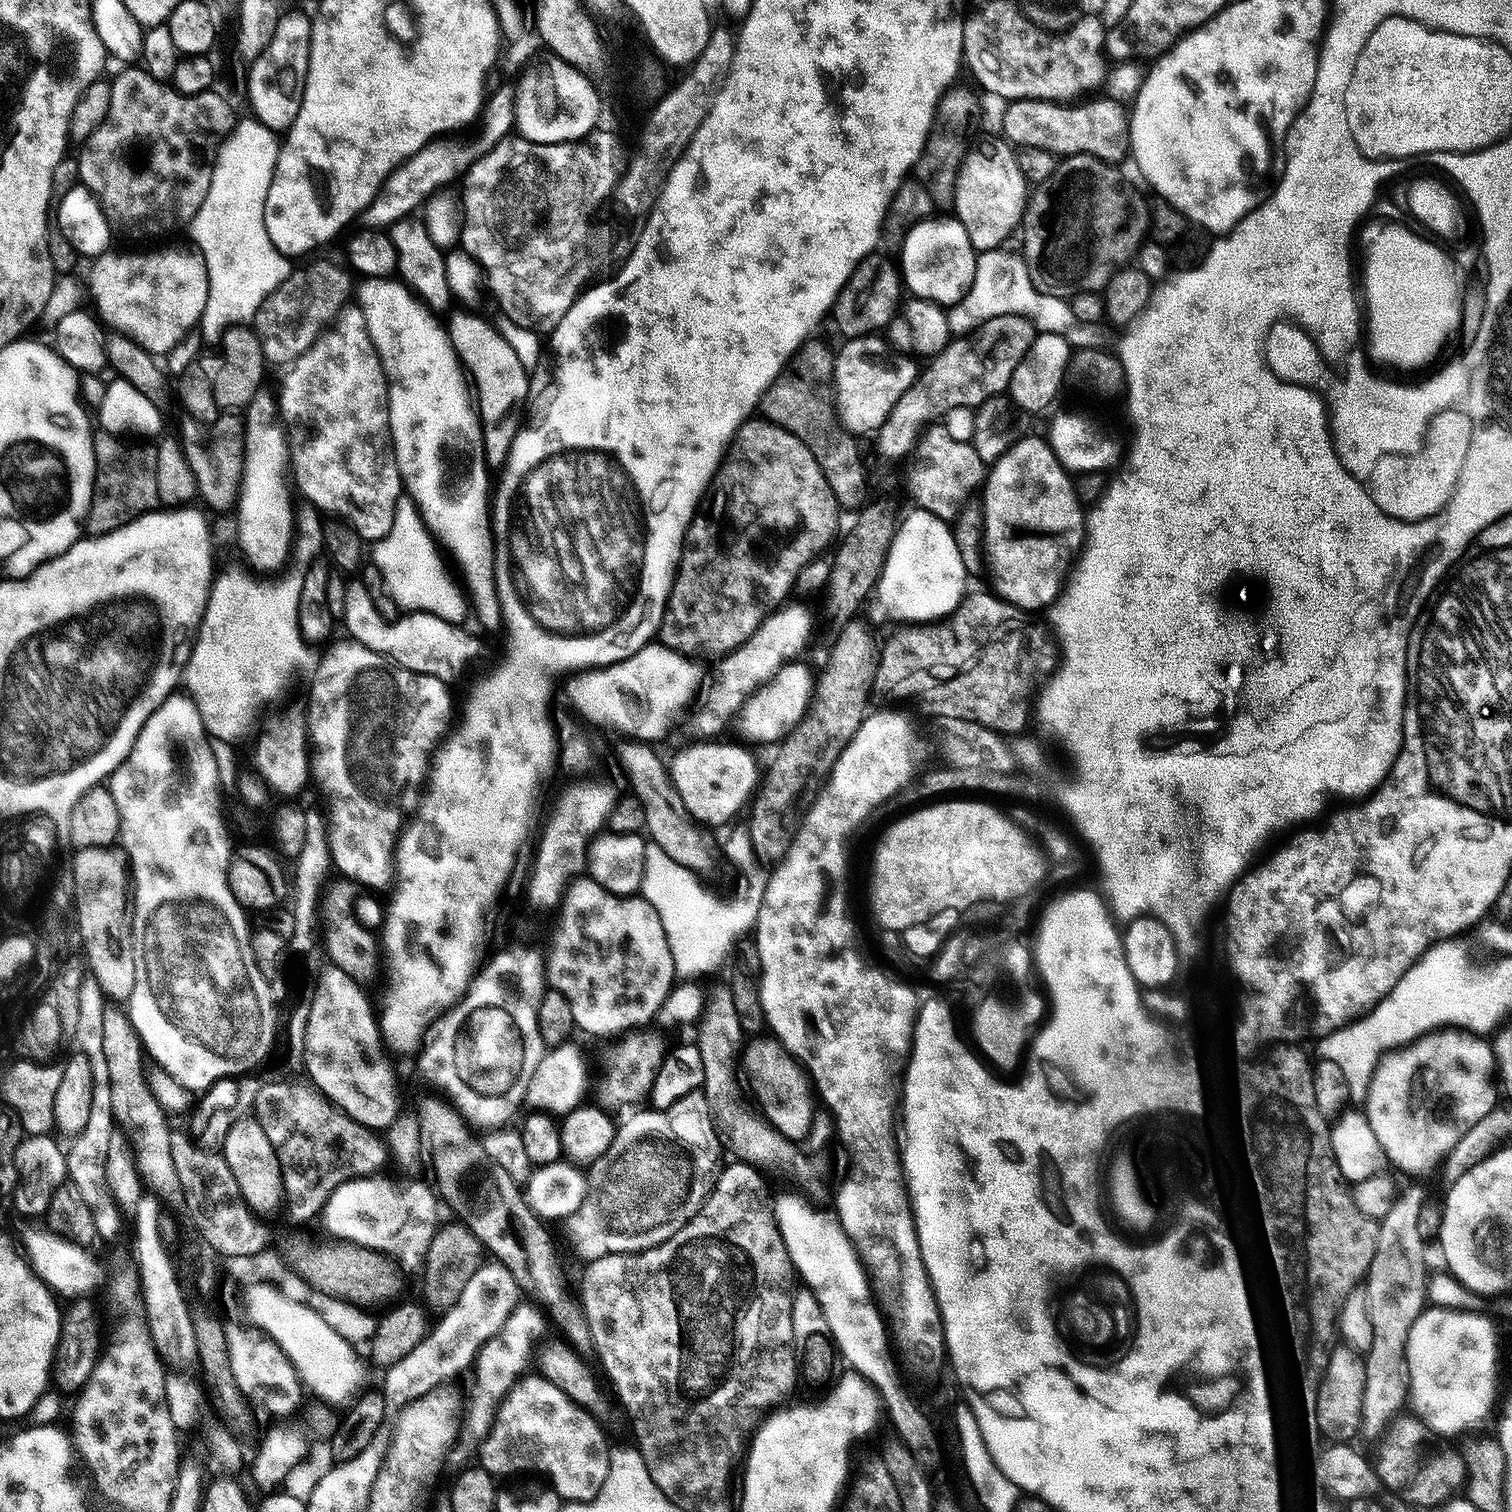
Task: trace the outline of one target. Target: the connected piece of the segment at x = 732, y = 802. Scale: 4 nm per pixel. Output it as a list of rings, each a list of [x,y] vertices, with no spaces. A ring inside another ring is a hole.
[[[700,742],[684,748],[670,760],[673,786],[681,795],[693,819],[704,826],[724,824],[740,807],[751,801],[758,787],[756,760],[736,744]]]

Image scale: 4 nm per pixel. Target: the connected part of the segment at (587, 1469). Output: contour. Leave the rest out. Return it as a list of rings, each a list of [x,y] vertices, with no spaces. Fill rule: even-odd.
[[[525,1374],[500,1401],[486,1437],[488,1453],[478,1464],[497,1478],[519,1468],[537,1468],[548,1475],[547,1483],[556,1489],[561,1501],[593,1500],[610,1475],[608,1440],[600,1427],[600,1420],[571,1400],[554,1382],[539,1374]]]

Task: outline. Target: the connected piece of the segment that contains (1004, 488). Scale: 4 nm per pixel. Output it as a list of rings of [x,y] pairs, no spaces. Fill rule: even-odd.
[[[1025,435],[1006,454],[1002,454],[987,469],[982,485],[984,505],[984,543],[987,575],[992,575],[991,591],[1006,602],[1032,614],[1047,609],[1060,595],[1062,581],[1069,575],[1084,546],[1085,509],[1076,497],[1076,485],[1067,468],[1061,466],[1047,439]]]

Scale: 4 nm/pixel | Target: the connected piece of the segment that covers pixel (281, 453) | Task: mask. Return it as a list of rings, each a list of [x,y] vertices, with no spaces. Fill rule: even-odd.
[[[261,390],[254,394],[254,398],[251,402],[248,403],[248,407],[246,409],[246,415],[248,417],[244,420],[244,430],[246,432],[246,436],[244,435],[244,443],[245,443],[245,455],[244,455],[244,478],[243,485],[240,489],[239,501],[238,501],[238,509],[240,508],[240,513],[236,516],[236,536],[240,539],[240,548],[244,551],[244,556],[246,559],[250,560],[252,563],[257,564],[260,568],[280,568],[283,569],[285,567],[284,559],[289,559],[290,549],[294,544],[294,508],[292,512],[292,500],[288,497],[288,488],[290,492],[290,480],[289,480],[289,472],[290,472],[290,453],[288,451],[288,437],[286,435],[285,429],[282,427],[281,421],[278,419],[278,400],[275,395],[272,396],[267,390]]]

